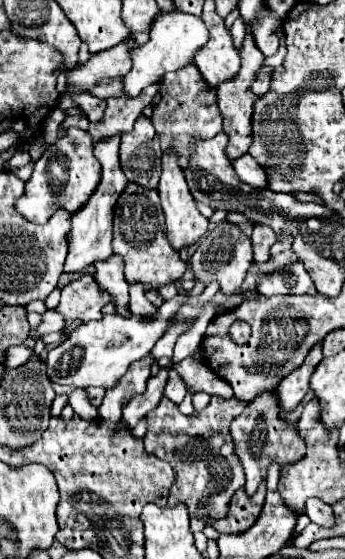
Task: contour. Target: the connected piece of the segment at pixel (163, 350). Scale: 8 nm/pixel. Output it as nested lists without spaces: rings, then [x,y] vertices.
[[[174,325],[174,327],[170,327],[170,331],[168,331],[166,335],[162,335],[162,339],[154,345],[154,349],[150,351],[150,355],[152,355],[154,359],[170,357],[170,355],[172,355],[172,347],[174,347],[178,335],[182,335],[186,329],[188,329],[188,327],[184,327],[184,325]]]

